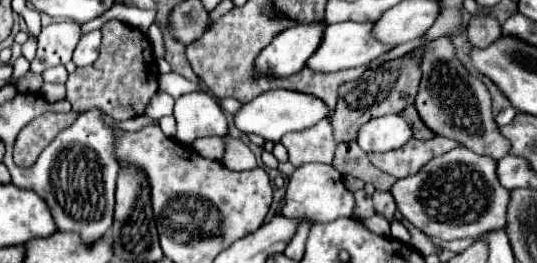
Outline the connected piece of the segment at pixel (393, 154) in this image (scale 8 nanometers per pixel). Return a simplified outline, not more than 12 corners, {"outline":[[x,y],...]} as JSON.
{"outline":[[411,139],[369,153],[377,169],[401,179],[455,147],[451,139]]}

